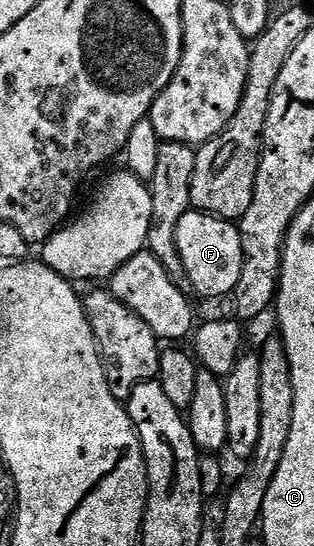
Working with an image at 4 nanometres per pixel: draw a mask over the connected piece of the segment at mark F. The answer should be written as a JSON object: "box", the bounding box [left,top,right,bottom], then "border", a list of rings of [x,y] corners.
{"box":[176,209,244,299],"border":[[[189,209],[182,221],[178,221],[176,240],[182,265],[186,265],[186,277],[195,294],[200,294],[204,299],[220,299],[235,292],[238,277],[242,277],[244,260],[240,228],[235,222],[208,215],[205,211]]]}

